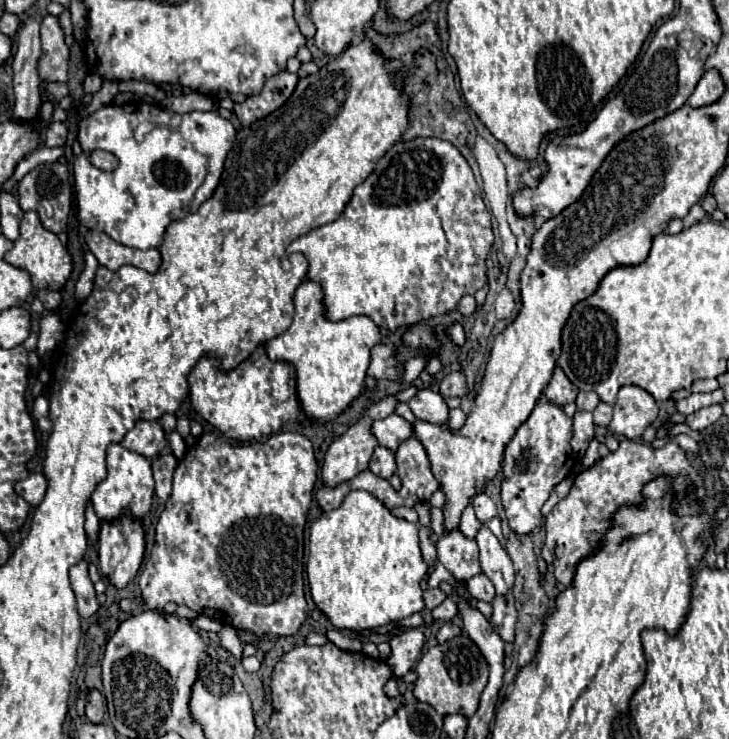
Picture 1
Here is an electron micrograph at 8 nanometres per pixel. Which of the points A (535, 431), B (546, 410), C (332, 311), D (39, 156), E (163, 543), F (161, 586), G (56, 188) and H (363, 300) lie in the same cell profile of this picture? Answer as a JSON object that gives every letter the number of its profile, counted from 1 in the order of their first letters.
{"A":1,"B":1,"C":2,"D":3,"E":4,"F":4,"G":5,"H":2}

